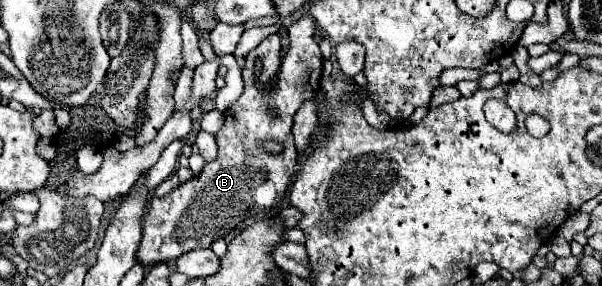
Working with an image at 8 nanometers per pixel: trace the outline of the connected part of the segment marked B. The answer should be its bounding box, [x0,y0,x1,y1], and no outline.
[137,17,323,265]

